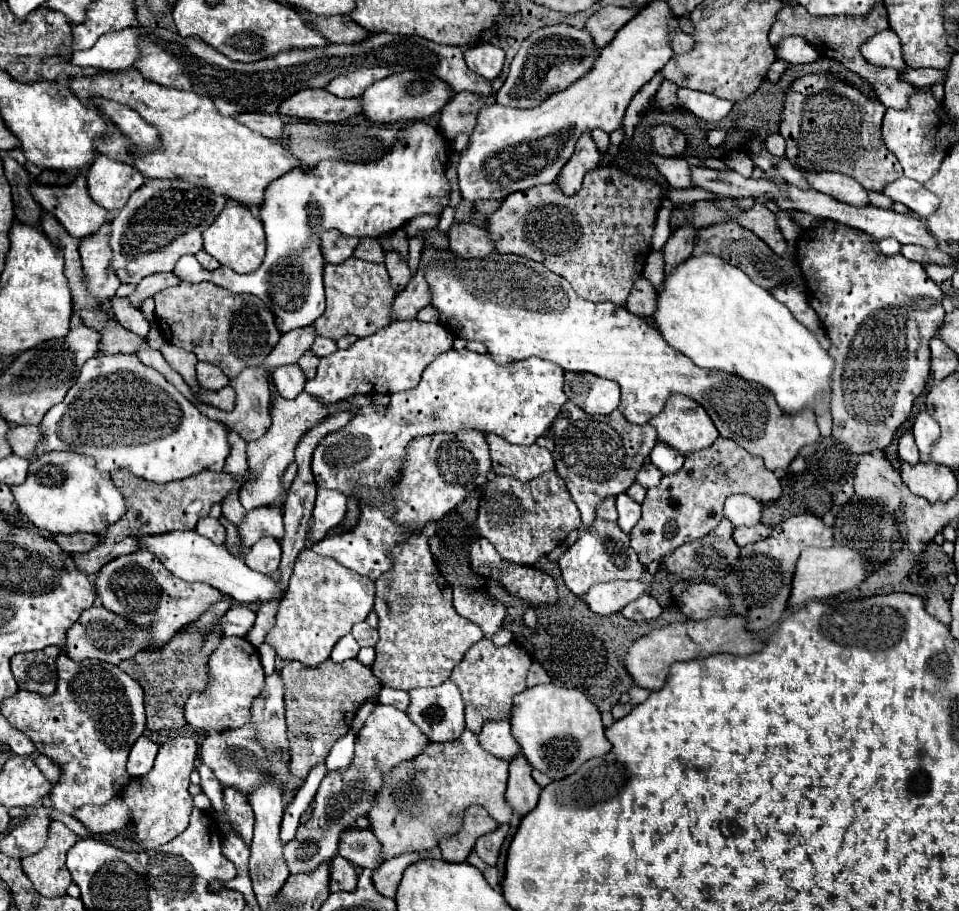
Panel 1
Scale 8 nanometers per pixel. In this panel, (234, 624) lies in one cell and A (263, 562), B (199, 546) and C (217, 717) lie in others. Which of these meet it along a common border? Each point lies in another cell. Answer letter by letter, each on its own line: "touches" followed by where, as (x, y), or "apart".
A: apart
B: touches (241, 603)
C: touches (234, 635)

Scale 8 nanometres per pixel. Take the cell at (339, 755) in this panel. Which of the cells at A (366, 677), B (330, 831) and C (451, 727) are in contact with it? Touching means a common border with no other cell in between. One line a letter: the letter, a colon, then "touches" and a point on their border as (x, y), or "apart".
A: touches (335, 742)
B: touches (351, 760)
C: apart

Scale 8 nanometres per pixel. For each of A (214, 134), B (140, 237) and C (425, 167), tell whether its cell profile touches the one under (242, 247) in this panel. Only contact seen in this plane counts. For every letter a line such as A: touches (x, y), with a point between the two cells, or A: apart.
A: touches (241, 204)
B: touches (210, 223)
C: touches (265, 250)

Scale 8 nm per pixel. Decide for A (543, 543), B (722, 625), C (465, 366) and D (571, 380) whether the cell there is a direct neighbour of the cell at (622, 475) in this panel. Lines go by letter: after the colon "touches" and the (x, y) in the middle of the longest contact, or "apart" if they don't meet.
A: touches (570, 496)
B: apart
C: touches (551, 422)
D: touches (588, 412)

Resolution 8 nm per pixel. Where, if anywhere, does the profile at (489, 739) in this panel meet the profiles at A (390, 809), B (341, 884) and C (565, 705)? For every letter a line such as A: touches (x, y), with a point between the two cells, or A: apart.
A: touches (488, 751)
B: apart
C: touches (514, 738)

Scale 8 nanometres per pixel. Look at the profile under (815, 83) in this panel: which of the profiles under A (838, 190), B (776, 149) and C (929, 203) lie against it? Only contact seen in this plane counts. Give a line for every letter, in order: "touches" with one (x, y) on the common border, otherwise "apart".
A: touches (839, 173)
B: touches (785, 142)
C: touches (891, 182)

